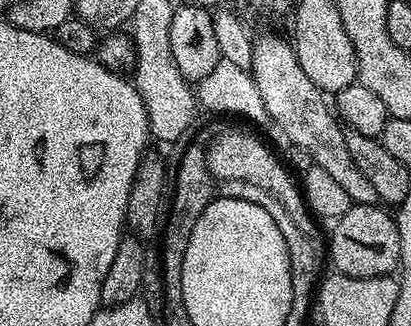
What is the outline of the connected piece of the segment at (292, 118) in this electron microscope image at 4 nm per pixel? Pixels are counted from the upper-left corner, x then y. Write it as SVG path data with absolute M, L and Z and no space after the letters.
M266 35L254 41L251 77L264 102L267 118L274 121L288 137L288 143L308 151L316 165L328 172L348 193L353 204L374 205L379 202L376 187L360 172L348 152L346 132L335 110L326 106L327 96L304 74L296 59L293 44L276 35Z

